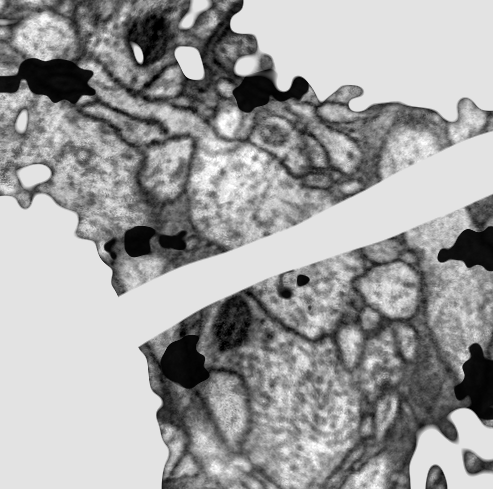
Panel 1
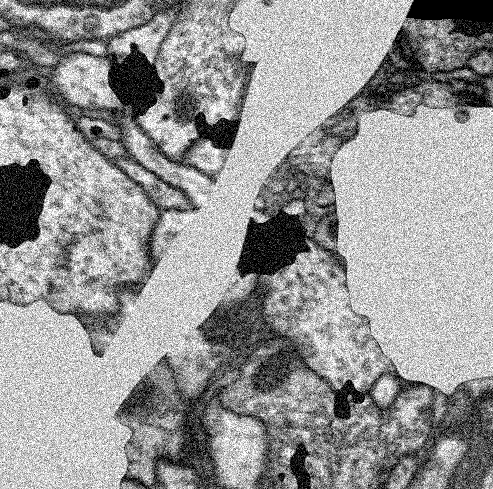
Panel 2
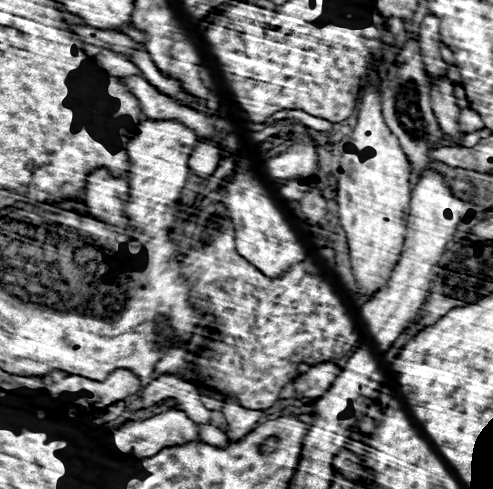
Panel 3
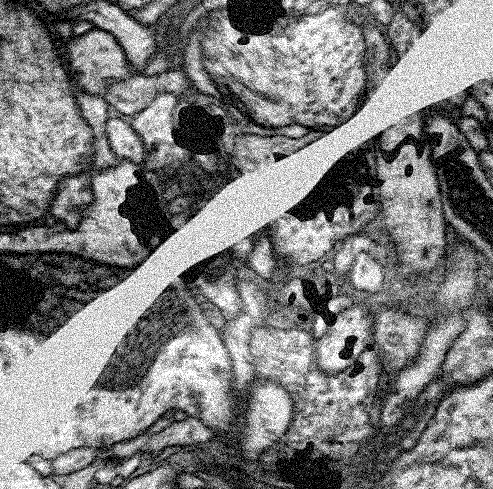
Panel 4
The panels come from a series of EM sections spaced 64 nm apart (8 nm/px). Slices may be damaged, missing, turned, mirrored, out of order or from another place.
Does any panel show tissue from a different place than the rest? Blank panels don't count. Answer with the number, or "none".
none

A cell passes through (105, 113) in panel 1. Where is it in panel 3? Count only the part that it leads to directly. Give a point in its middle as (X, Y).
(157, 107)

